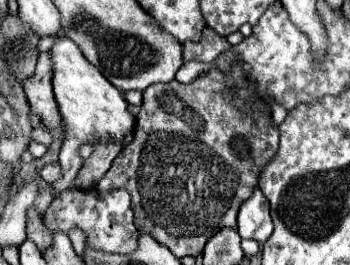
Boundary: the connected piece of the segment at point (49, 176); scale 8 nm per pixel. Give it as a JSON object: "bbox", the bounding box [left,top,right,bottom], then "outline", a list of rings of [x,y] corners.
{"bbox":[40,164,60,184],"outline":[[[46,164],[46,166],[40,170],[40,176],[42,176],[44,182],[52,184],[54,180],[60,178],[60,166],[58,166],[58,164]]]}

